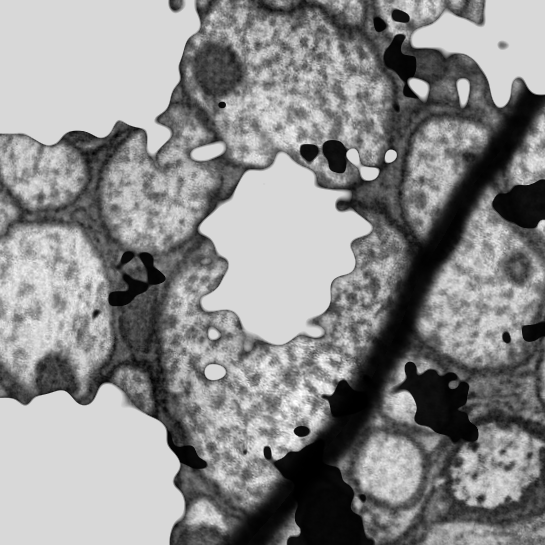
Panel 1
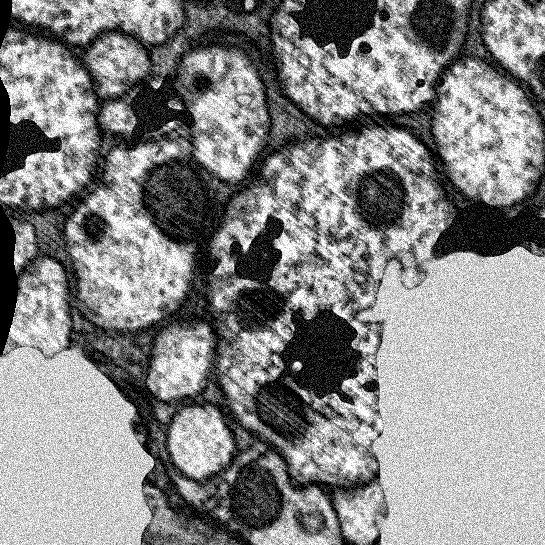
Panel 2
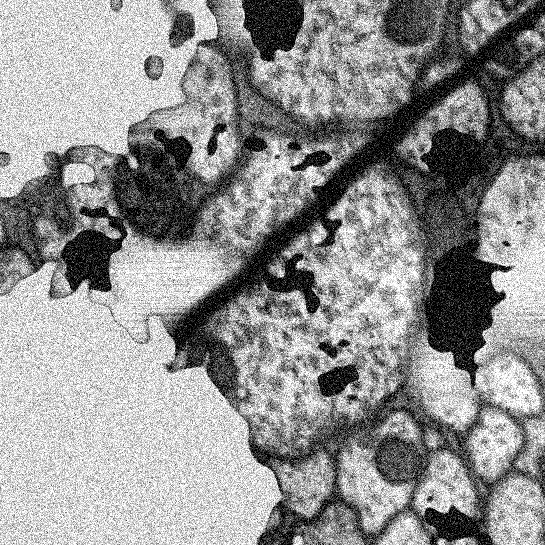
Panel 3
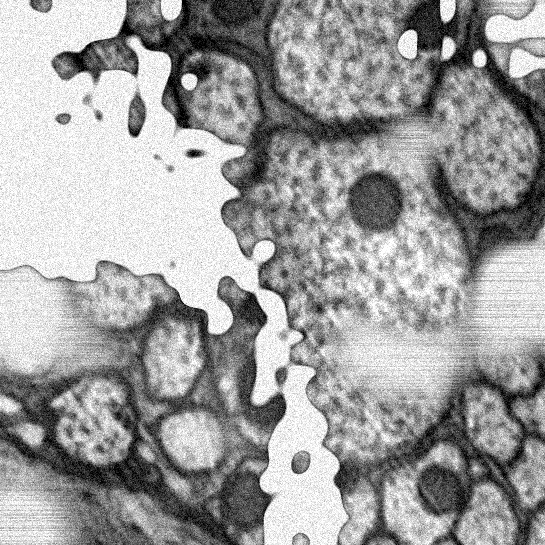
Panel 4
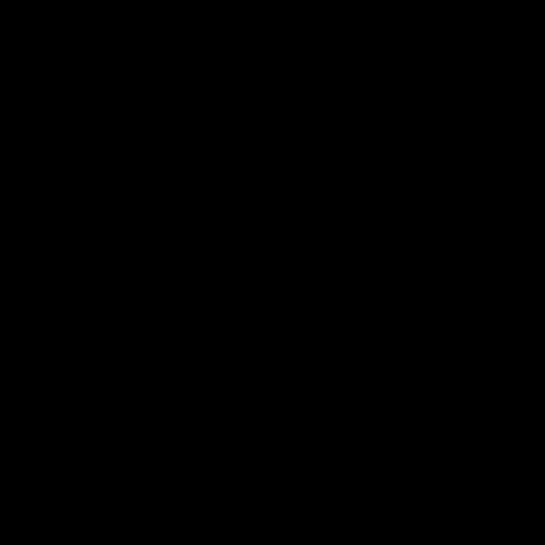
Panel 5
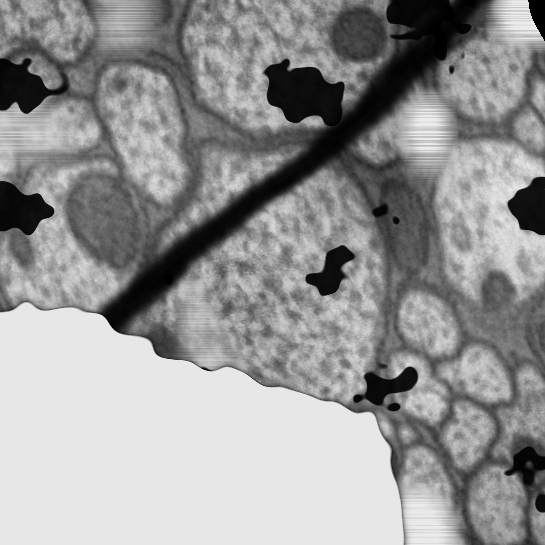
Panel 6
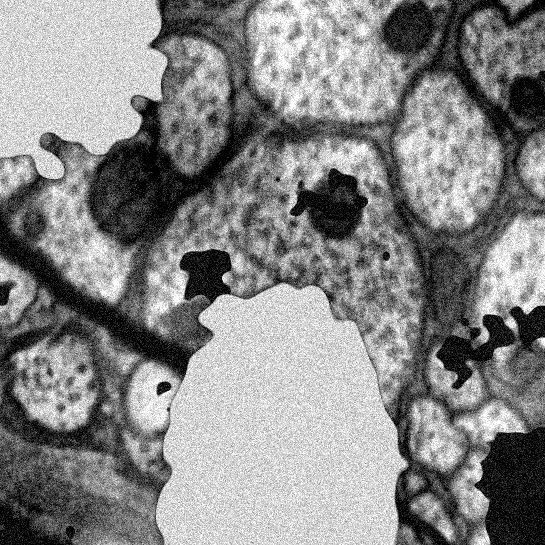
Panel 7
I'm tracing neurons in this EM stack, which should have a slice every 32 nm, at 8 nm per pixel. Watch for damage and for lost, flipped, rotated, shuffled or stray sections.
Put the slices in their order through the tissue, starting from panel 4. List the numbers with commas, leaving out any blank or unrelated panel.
4, 6, 3, 7, 1, 2

